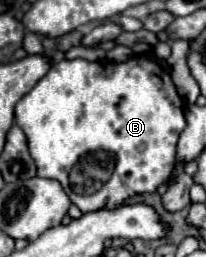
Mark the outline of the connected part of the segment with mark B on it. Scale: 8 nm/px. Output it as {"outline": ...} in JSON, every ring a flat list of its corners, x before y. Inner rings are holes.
{"outline":[[130,57,122,63,62,59,26,93,16,105,16,125,26,133,30,155,34,157,38,177,60,181,70,201,82,213,114,209,136,195,156,193,156,189,174,171,176,143,186,127,184,101,174,89,170,73,152,57]]}

